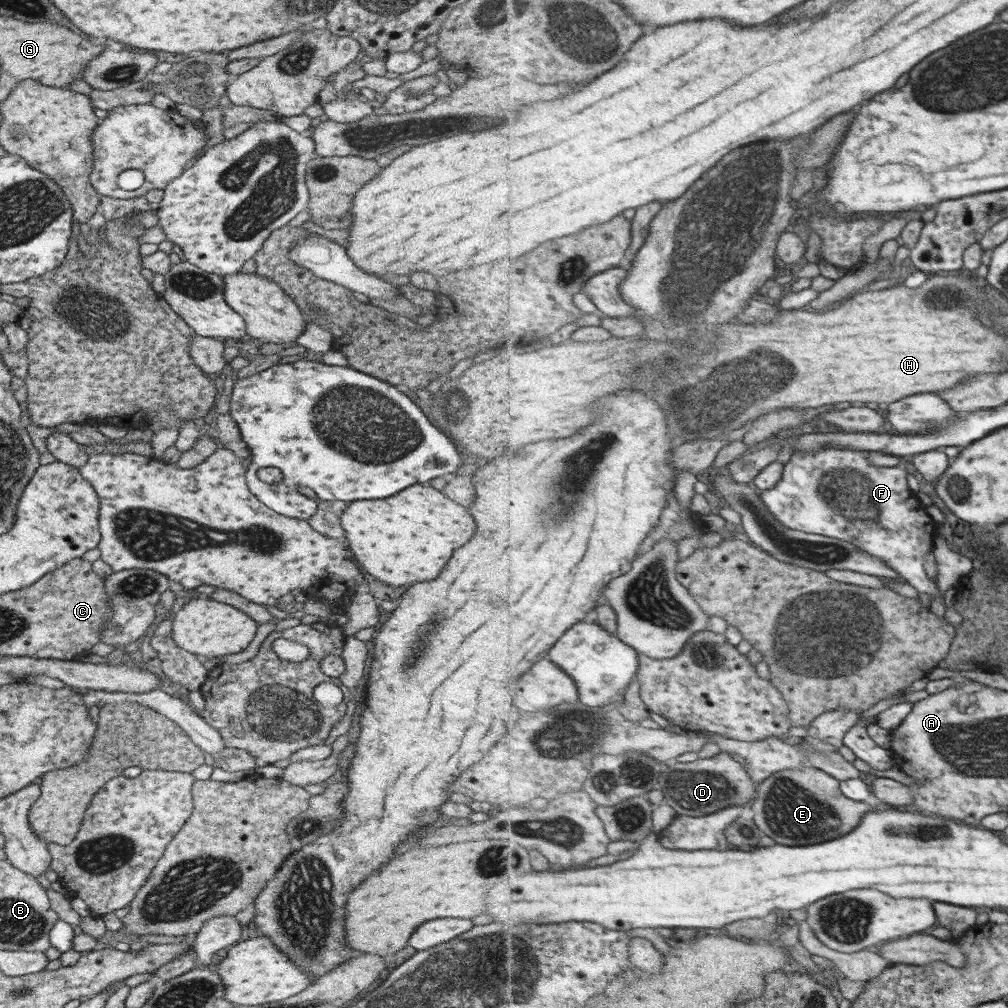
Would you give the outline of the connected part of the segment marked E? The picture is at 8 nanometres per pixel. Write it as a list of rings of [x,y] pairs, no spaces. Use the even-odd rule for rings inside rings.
[[[814,766],[776,772],[763,782],[752,804],[759,831],[768,840],[786,846],[812,846],[836,840],[852,832],[869,812],[880,808],[878,803],[858,802],[846,796],[841,780]]]

